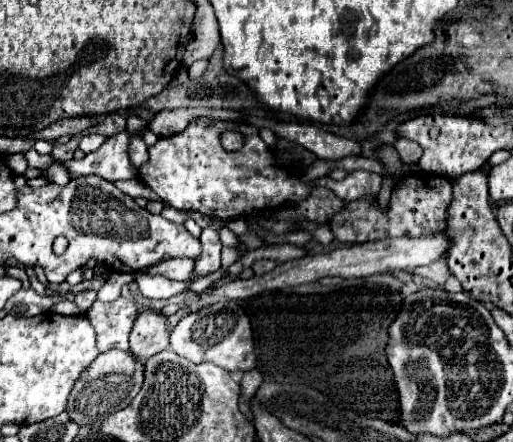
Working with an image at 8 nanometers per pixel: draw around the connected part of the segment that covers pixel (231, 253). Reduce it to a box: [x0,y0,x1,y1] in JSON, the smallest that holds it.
[221,246,240,273]

